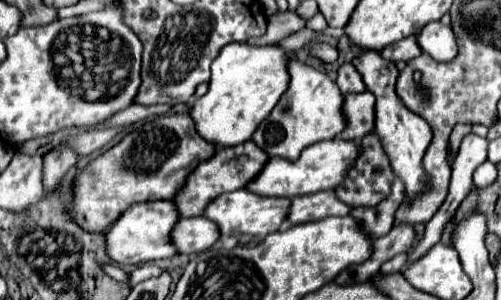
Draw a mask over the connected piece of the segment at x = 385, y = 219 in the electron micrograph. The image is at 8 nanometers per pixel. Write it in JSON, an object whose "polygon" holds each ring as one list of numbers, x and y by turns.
{"polygon":[[395,178,393,190,385,202,377,204,375,208,355,208,351,212,351,216,357,218,361,224,365,224,363,228,369,236,379,238,391,230,393,220,395,220,395,212,403,200,405,200,405,184,403,184,403,180]]}

